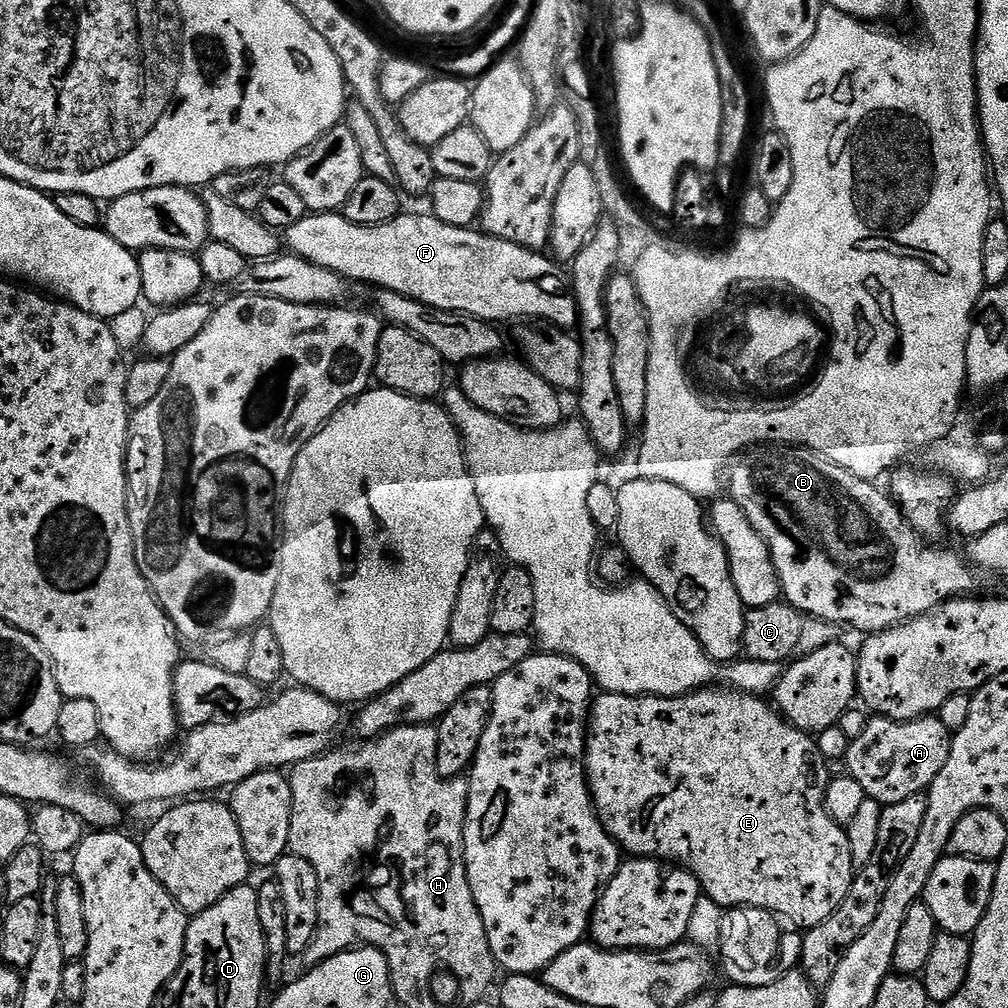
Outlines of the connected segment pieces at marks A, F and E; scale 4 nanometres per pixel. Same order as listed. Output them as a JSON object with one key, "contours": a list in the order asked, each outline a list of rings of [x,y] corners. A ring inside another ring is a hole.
{"contours":[[[[873,715],[866,730],[848,745],[847,775],[862,786],[867,799],[877,800],[881,806],[919,796],[927,793],[942,766],[946,766],[952,737],[953,733],[948,732],[935,715],[921,720],[888,720],[885,716]]],[[[339,211],[317,212],[304,216],[302,222],[294,222],[294,226],[290,226],[283,233],[282,240],[291,255],[306,258],[310,262],[314,262],[314,266],[322,266],[326,270],[334,270],[339,276],[343,276],[349,282],[357,280],[360,284],[373,284],[373,289],[402,294],[406,298],[414,298],[414,302],[422,302],[426,306],[434,306],[438,310],[461,312],[467,316],[473,316],[479,320],[487,320],[489,322],[501,322],[500,320],[543,322],[553,324],[554,327],[565,330],[575,329],[578,324],[576,299],[572,293],[572,285],[569,277],[565,273],[564,276],[560,273],[561,265],[555,259],[549,258],[543,251],[523,248],[509,240],[490,236],[487,232],[477,230],[475,227],[459,228],[458,226],[450,226],[431,214],[425,214],[425,216],[407,216],[407,214],[401,214],[395,216],[390,222],[382,222],[382,226],[358,226],[354,222],[347,220]]],[[[723,686],[699,688],[697,692],[687,692],[684,696],[623,696],[617,692],[604,692],[593,699],[592,707],[588,713],[584,767],[588,773],[588,788],[592,792],[592,804],[596,807],[598,818],[602,822],[602,826],[611,834],[613,840],[620,845],[621,849],[623,849],[629,857],[658,860],[669,864],[675,864],[686,869],[690,874],[694,874],[694,878],[700,884],[701,893],[709,896],[716,904],[720,905],[721,909],[727,910],[746,907],[761,908],[784,920],[785,918],[793,920],[794,923],[801,924],[801,926],[796,926],[807,930],[814,926],[818,926],[818,922],[826,922],[826,918],[830,918],[830,914],[834,914],[834,910],[838,910],[838,906],[848,897],[848,891],[852,885],[852,878],[854,875],[854,865],[852,863],[852,855],[850,854],[850,842],[848,841],[845,825],[834,820],[827,812],[827,806],[824,804],[825,788],[830,781],[830,773],[828,774],[828,768],[830,768],[829,761],[825,760],[823,754],[821,754],[819,750],[817,741],[813,739],[809,733],[795,728],[790,721],[784,719],[784,717],[780,715],[779,711],[777,711],[769,701],[769,705],[766,701],[767,699],[751,696],[749,692],[738,692]]]]}

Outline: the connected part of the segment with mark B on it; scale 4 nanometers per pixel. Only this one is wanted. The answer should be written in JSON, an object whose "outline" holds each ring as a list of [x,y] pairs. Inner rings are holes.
{"outline":[[[782,444],[749,447],[747,451],[731,461],[726,472],[727,495],[744,511],[746,518],[750,518],[750,526],[754,526],[754,530],[758,530],[758,534],[762,534],[762,538],[772,555],[774,570],[780,579],[783,599],[805,617],[825,620],[827,624],[837,626],[849,624],[850,627],[864,632],[863,634],[885,632],[887,628],[895,628],[897,624],[905,624],[908,620],[915,620],[918,616],[926,616],[930,612],[937,611],[948,600],[964,598],[975,593],[972,591],[976,588],[977,573],[969,561],[961,553],[960,557],[956,552],[947,552],[944,548],[936,548],[940,546],[926,546],[922,537],[908,525],[908,520],[900,511],[895,499],[887,491],[884,491],[885,493],[879,492],[876,487],[877,485],[873,481],[858,478],[854,474],[850,474],[850,470],[842,470],[842,466],[832,464],[812,448]]]}

